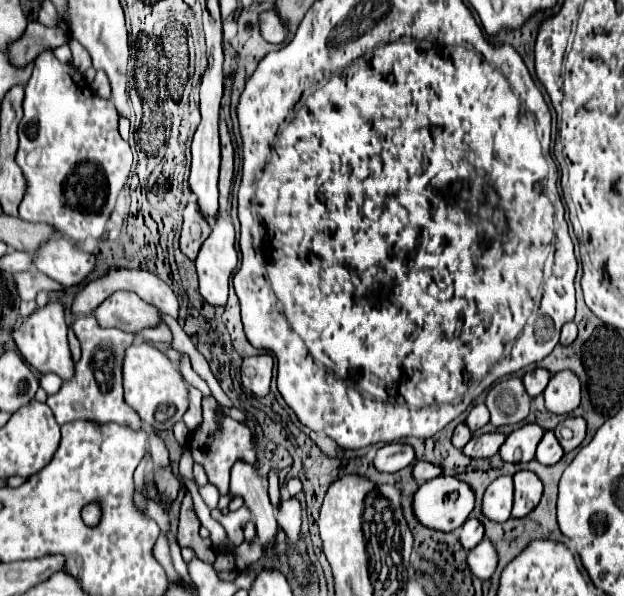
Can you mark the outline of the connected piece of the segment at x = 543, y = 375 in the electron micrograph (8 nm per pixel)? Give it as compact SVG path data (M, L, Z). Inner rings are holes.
M536 367L536 369L528 371L522 377L522 381L524 381L524 387L526 387L528 395L530 397L536 397L536 395L540 395L546 389L546 385L550 381L550 371L548 369L542 369L542 367Z

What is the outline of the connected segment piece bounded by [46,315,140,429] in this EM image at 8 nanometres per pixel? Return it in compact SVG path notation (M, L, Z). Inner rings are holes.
M92 315L78 317L72 323L72 327L82 345L82 359L76 363L74 379L62 383L60 391L50 395L46 401L48 407L54 411L58 425L76 419L92 419L100 423L120 423L132 429L140 427L140 417L124 401L124 391L122 391L122 363L126 349L136 341L136 335L112 327L100 327Z

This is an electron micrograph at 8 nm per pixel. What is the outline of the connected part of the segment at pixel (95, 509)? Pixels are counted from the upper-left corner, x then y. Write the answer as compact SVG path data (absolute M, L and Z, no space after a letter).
M90 503L90 505L84 507L84 511L82 511L82 519L84 519L86 525L94 527L94 525L100 521L100 507L98 507L96 503Z

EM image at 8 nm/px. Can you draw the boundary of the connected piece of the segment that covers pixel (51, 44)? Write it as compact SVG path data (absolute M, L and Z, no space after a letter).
M30 21L20 41L10 47L10 63L16 67L26 67L32 59L36 59L46 49L56 49L60 45L68 45L68 33L56 27L44 27L38 21Z

